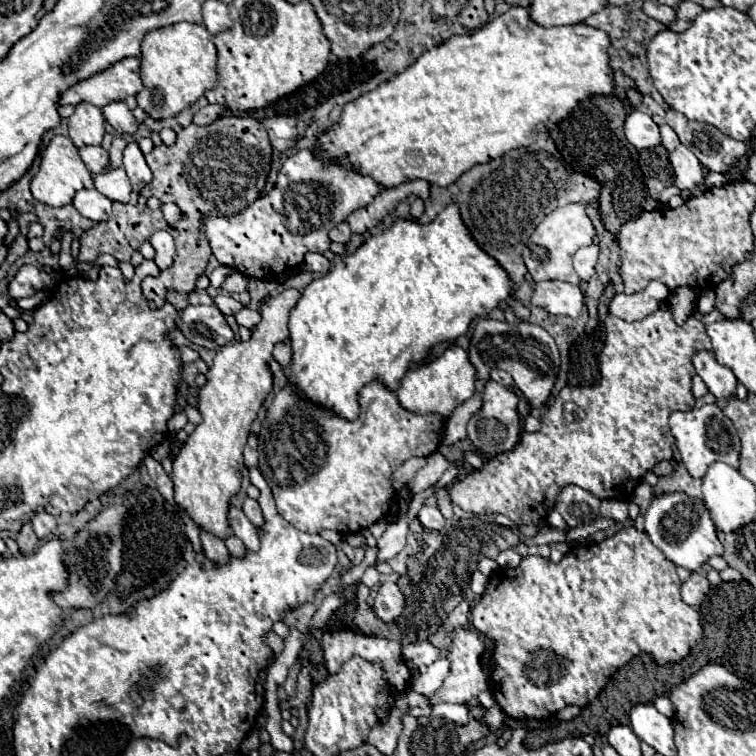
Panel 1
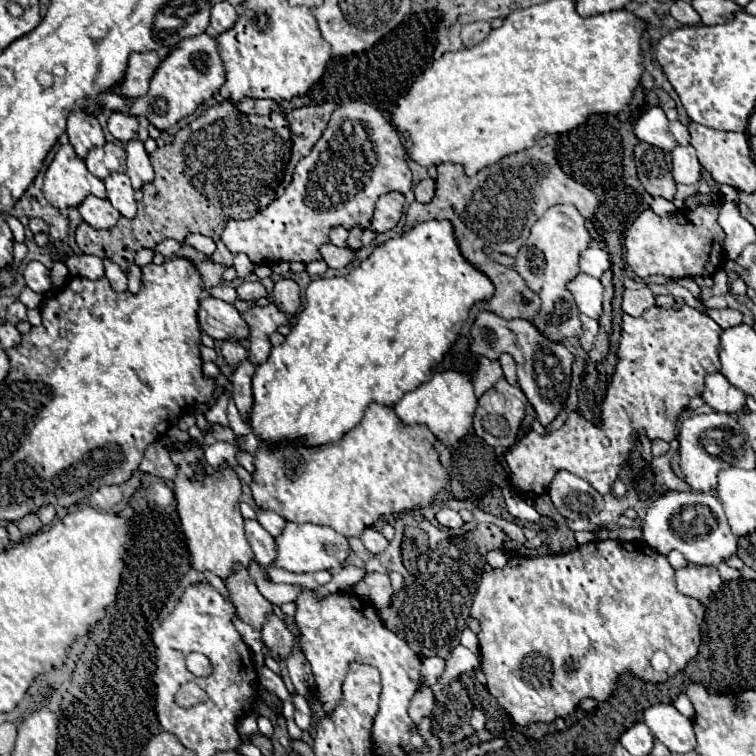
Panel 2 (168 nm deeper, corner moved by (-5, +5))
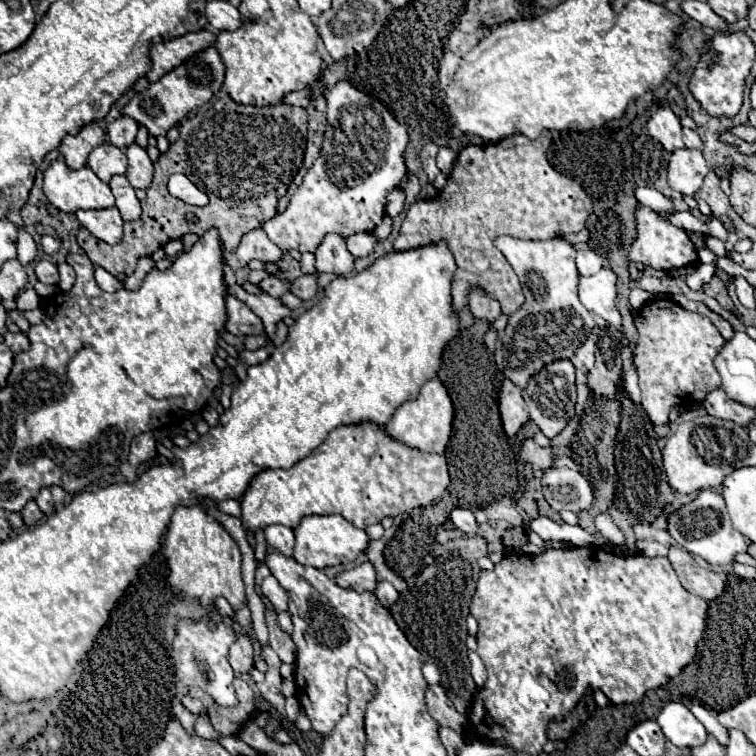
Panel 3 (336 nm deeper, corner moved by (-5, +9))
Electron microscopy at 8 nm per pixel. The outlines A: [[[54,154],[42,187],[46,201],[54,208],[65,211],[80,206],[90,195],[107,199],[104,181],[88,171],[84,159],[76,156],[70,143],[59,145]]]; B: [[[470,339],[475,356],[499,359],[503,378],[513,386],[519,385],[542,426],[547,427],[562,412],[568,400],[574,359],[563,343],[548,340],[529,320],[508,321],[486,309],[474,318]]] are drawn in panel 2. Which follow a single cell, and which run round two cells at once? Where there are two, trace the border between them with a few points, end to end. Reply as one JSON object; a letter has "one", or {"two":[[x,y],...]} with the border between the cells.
{"A":"one","B":{"two":[[499,358],[504,352],[513,358],[516,365],[516,381],[518,384]]}}

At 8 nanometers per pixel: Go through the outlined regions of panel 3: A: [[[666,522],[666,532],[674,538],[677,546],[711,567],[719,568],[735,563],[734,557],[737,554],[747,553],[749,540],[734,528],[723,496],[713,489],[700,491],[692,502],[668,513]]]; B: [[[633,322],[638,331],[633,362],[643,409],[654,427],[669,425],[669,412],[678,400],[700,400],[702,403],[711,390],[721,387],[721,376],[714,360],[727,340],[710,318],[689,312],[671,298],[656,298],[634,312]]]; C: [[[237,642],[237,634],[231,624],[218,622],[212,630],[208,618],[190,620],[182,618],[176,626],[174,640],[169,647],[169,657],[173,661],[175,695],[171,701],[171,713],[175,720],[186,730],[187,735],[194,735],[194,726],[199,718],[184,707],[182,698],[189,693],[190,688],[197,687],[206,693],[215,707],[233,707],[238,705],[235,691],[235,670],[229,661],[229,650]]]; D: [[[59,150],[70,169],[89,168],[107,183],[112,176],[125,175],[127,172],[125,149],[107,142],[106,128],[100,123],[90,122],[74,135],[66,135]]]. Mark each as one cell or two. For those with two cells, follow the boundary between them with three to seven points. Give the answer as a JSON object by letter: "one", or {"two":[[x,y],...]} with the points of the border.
{"A":"one","B":"one","C":"one","D":{"two":[[106,141],[98,145],[87,156],[87,167]]}}

